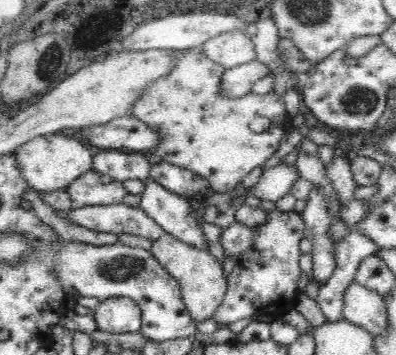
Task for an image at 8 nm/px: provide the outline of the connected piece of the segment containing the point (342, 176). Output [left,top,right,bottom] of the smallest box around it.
[326,153,359,206]

